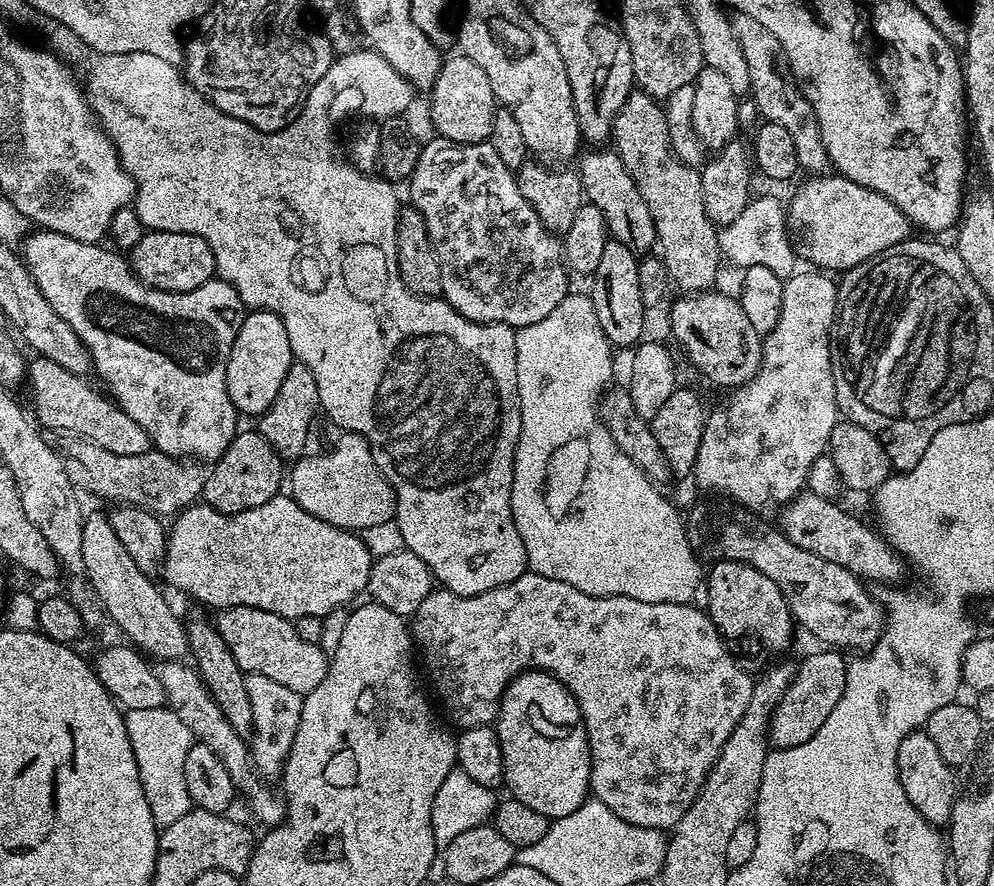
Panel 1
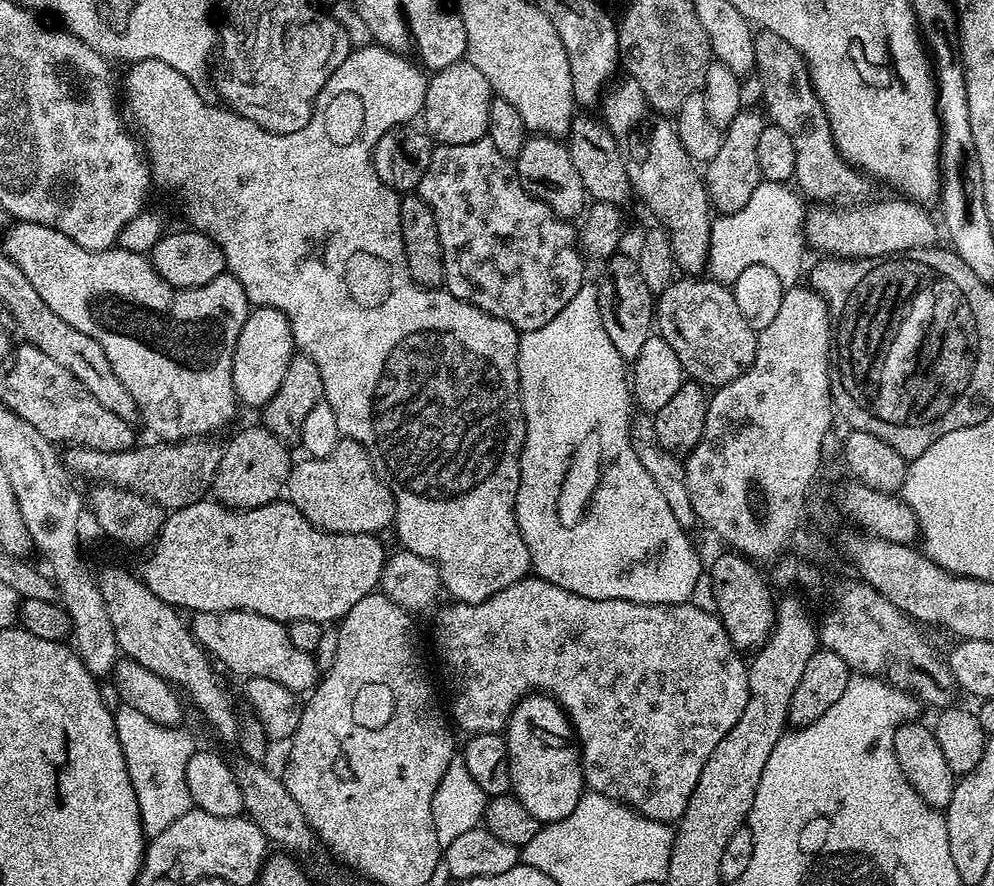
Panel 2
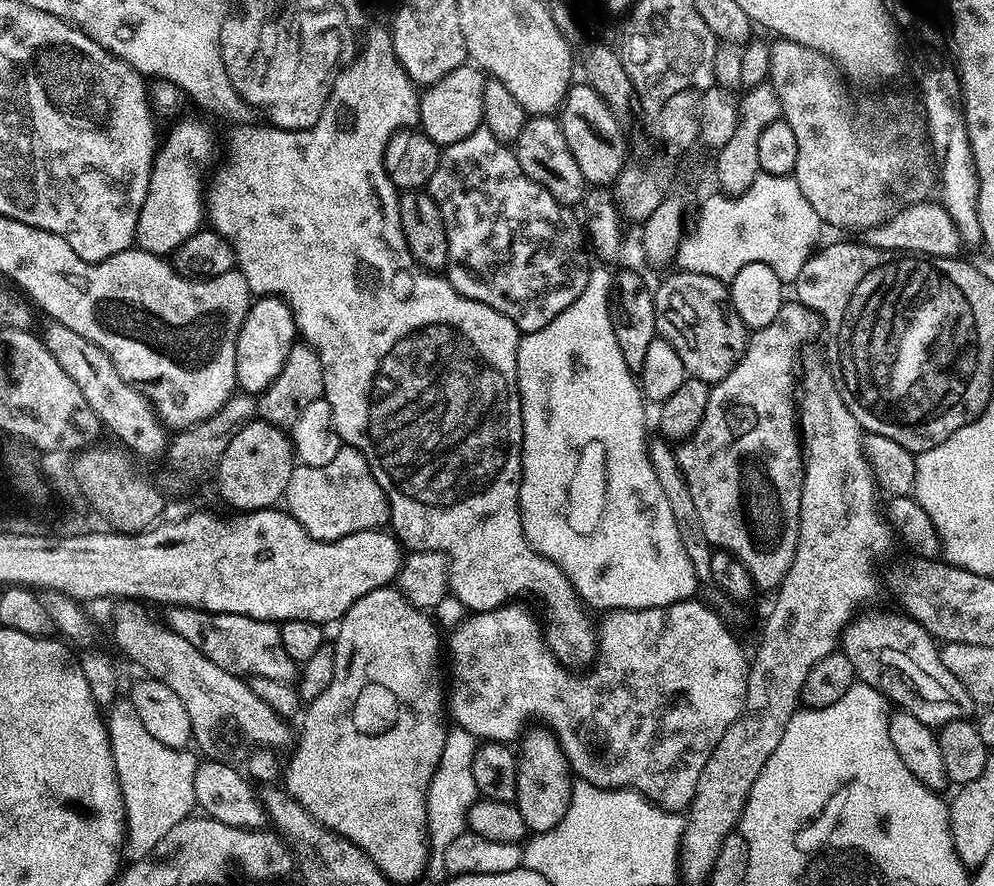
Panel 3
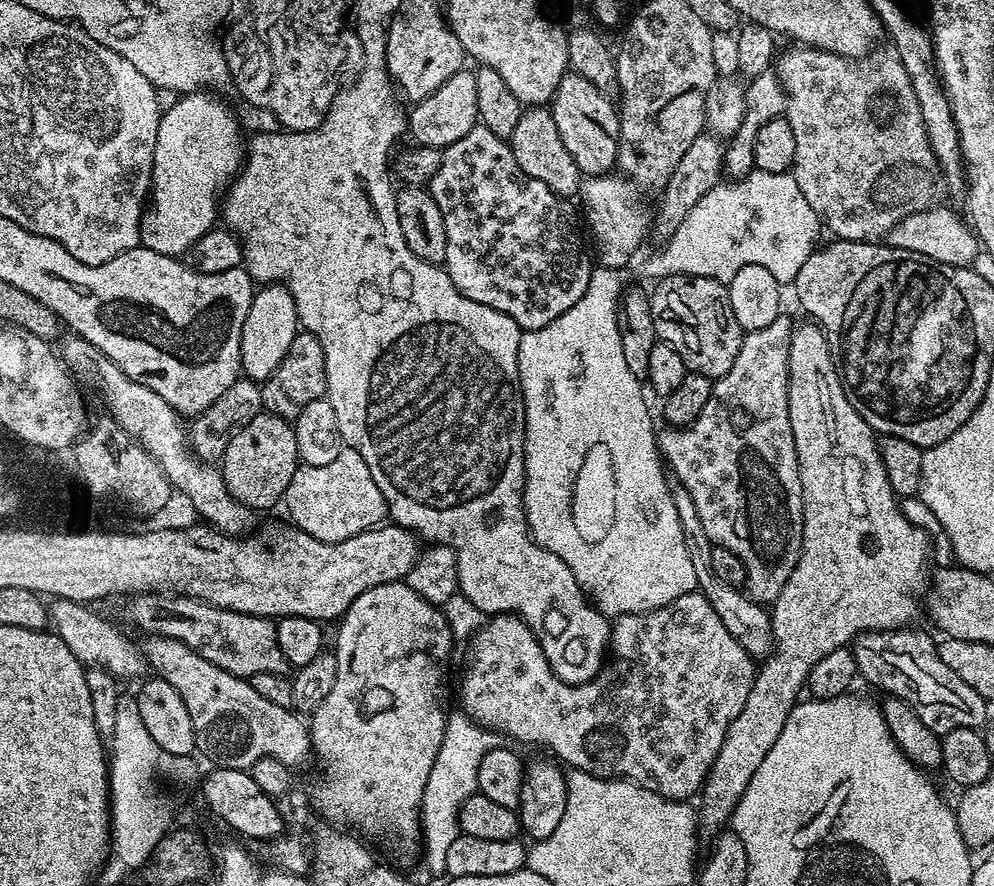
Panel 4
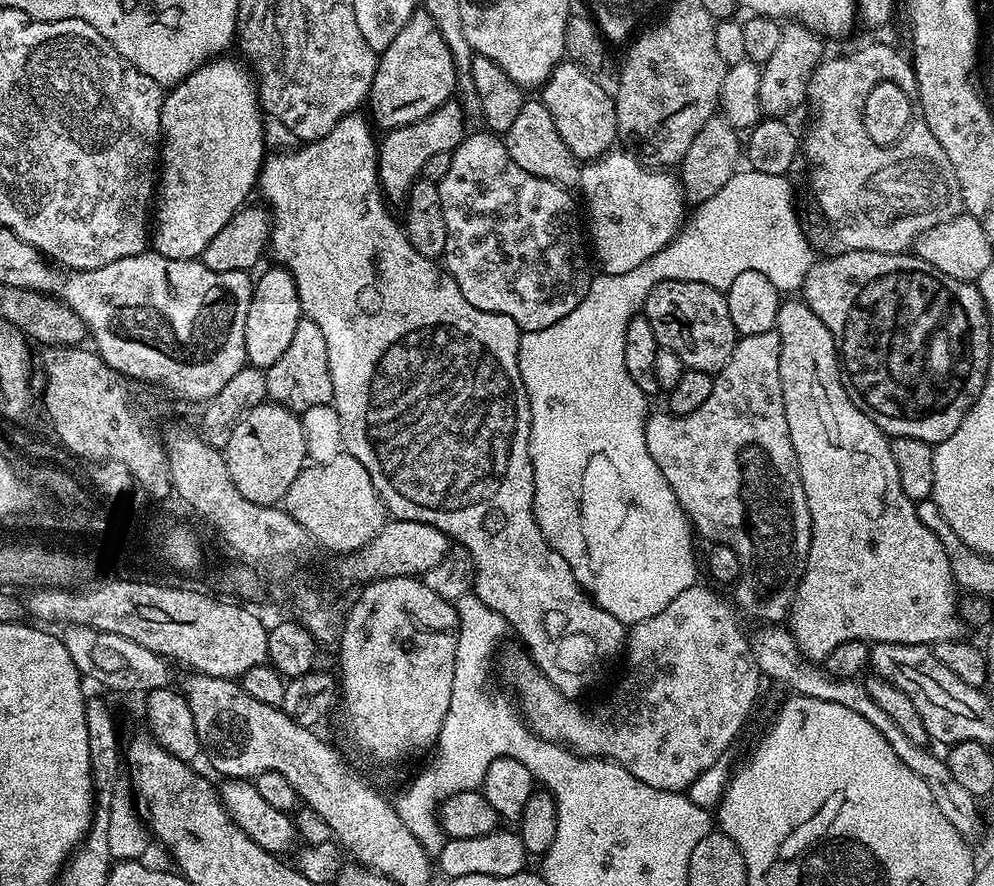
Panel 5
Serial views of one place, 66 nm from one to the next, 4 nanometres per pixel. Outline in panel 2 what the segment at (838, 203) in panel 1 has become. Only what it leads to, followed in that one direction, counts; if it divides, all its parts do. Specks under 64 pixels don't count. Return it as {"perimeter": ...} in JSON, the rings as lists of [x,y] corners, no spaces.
{"perimeter":[[[907,198],[880,200],[877,204],[856,204],[852,209],[844,206],[812,206],[804,218],[804,239],[809,249],[817,248],[828,258],[842,260],[865,260],[867,256],[898,256],[911,248],[930,248],[937,243],[936,224],[927,207]]]}

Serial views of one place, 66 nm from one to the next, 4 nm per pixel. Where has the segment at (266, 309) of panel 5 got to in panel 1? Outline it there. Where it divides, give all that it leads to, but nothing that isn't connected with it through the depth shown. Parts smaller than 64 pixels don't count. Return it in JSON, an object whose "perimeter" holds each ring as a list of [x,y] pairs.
{"perimeter":[[[249,311],[234,338],[234,346],[230,350],[226,362],[226,390],[230,394],[230,402],[236,407],[237,413],[244,415],[245,412],[252,418],[259,418],[274,402],[278,389],[281,388],[293,362],[290,338],[286,338],[286,326],[282,322],[282,318],[278,318],[278,314],[273,312]]]}

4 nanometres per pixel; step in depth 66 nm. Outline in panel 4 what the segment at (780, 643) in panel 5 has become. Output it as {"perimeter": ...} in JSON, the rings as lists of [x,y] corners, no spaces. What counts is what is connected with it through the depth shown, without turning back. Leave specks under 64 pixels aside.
{"perimeter":[[[678,483],[672,484],[672,497],[674,498],[674,510],[678,510],[678,522],[682,522],[682,539],[686,541],[686,550],[694,569],[694,578],[699,595],[704,595],[707,607],[722,618],[722,626],[730,630],[730,634],[753,658],[763,658],[772,650],[772,621],[770,612],[763,603],[750,602],[749,597],[735,584],[722,582],[718,574],[714,574],[714,547],[712,540],[702,527],[702,521],[698,518],[698,510],[694,507],[694,500],[690,498],[688,491]]]}

